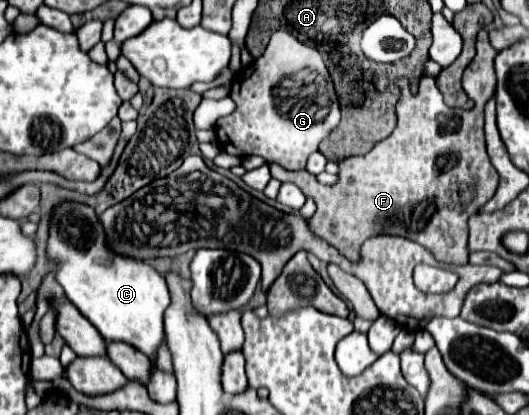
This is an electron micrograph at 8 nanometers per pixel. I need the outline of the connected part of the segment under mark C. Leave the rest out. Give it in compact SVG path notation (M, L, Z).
M59 202L53 208L47 238L47 258L53 264L55 280L65 290L69 302L111 342L127 342L151 356L165 338L163 312L171 304L165 278L137 258L123 258L105 244L105 230L95 208L79 202Z

